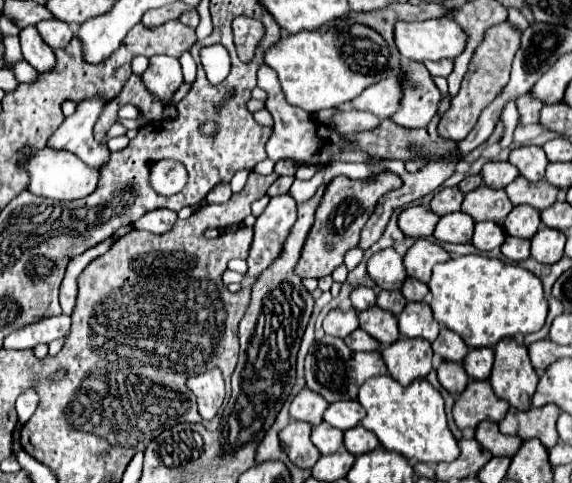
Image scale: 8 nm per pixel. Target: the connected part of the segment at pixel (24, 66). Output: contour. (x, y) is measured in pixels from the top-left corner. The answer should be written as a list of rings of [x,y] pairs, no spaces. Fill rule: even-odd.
[[[23,59],[17,61],[17,63],[13,63],[11,65],[11,71],[15,73],[15,79],[19,83],[29,83],[29,81],[33,81],[37,77],[37,71],[27,61],[23,61]]]

